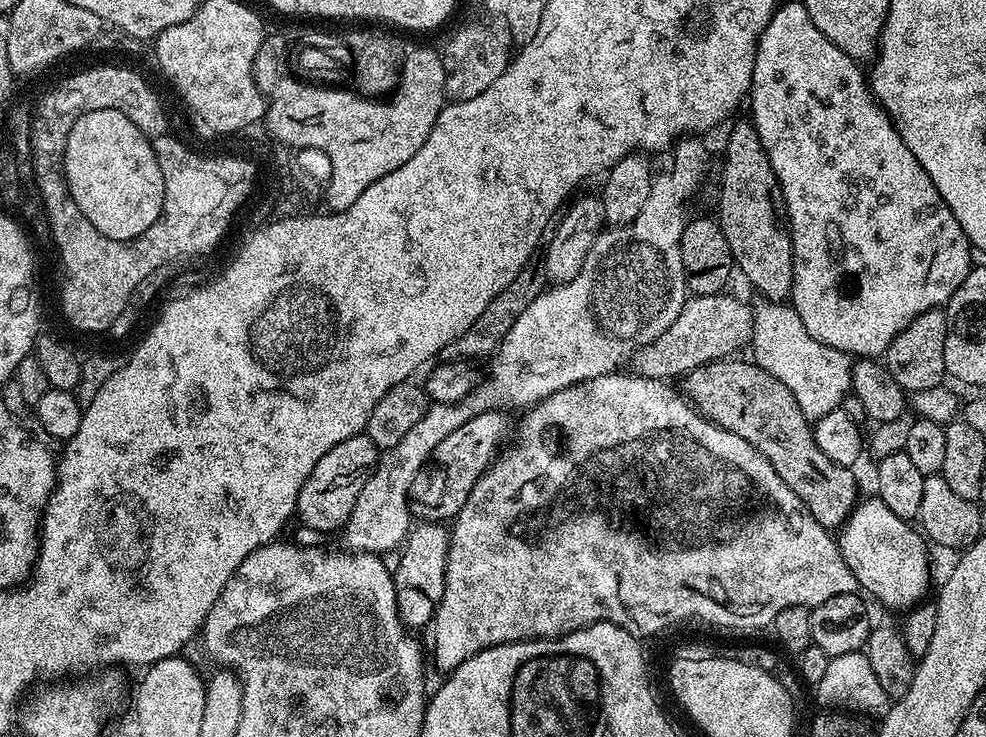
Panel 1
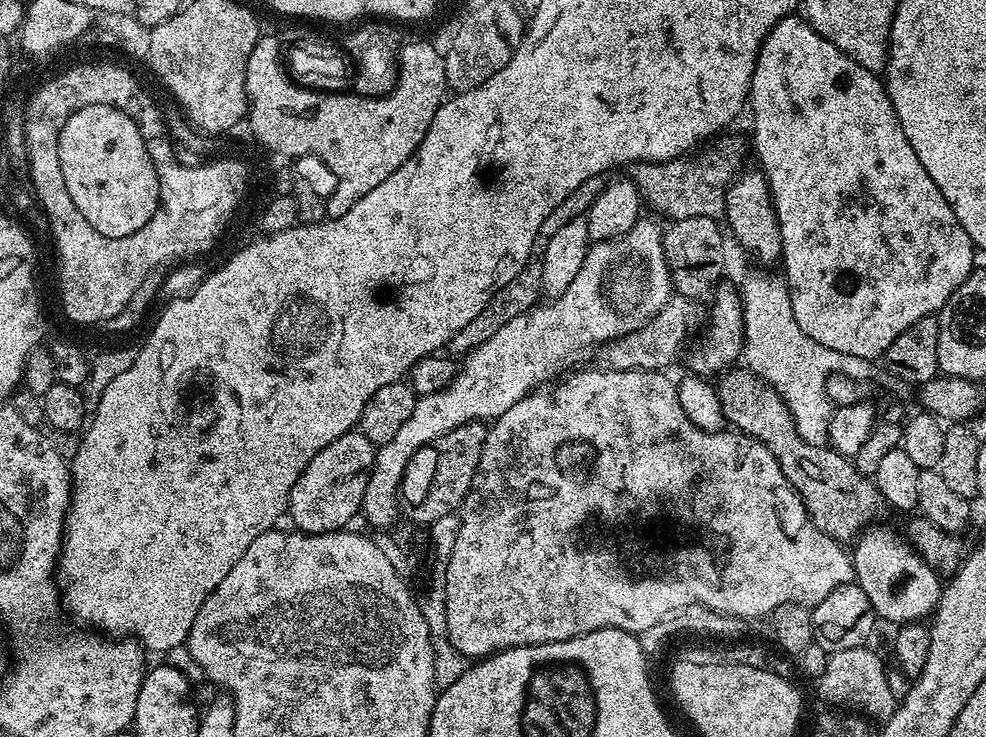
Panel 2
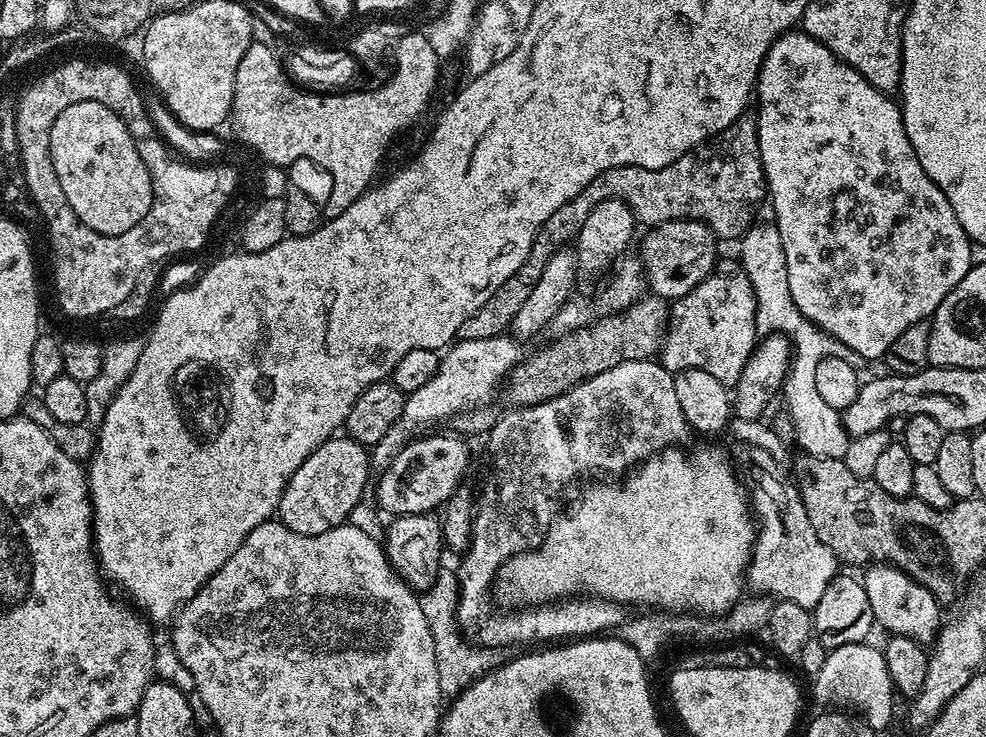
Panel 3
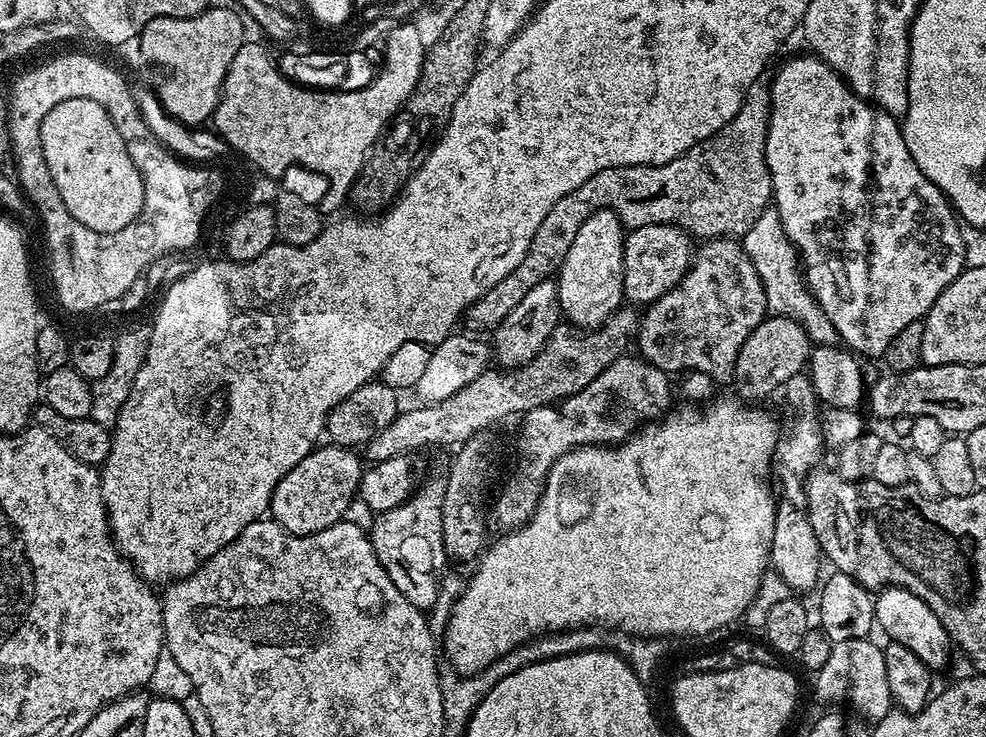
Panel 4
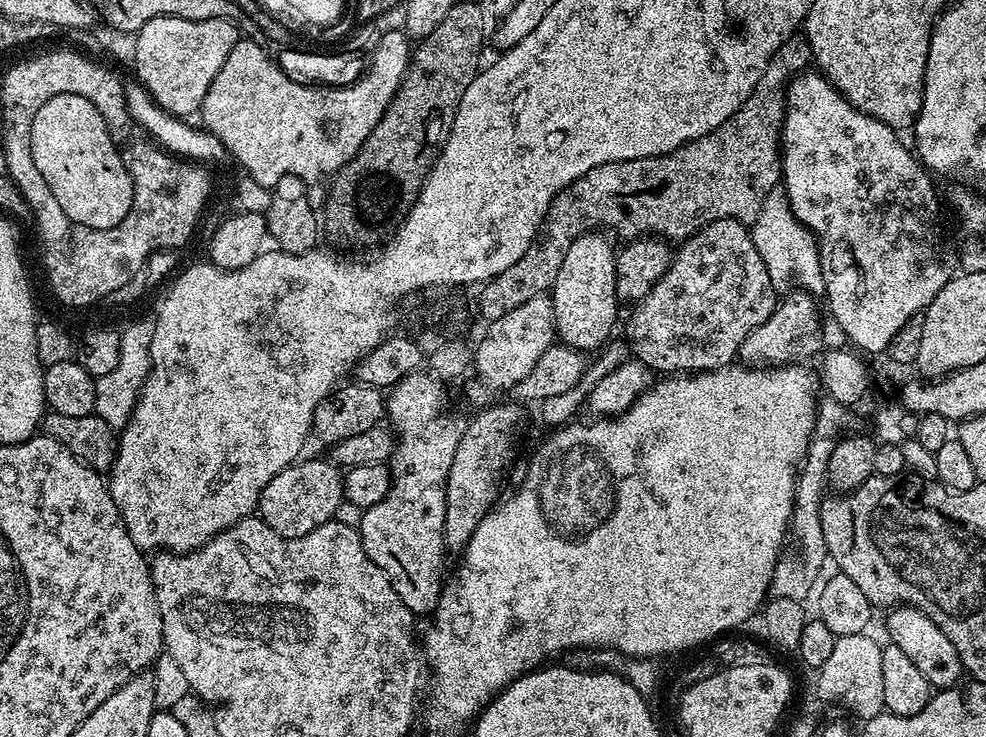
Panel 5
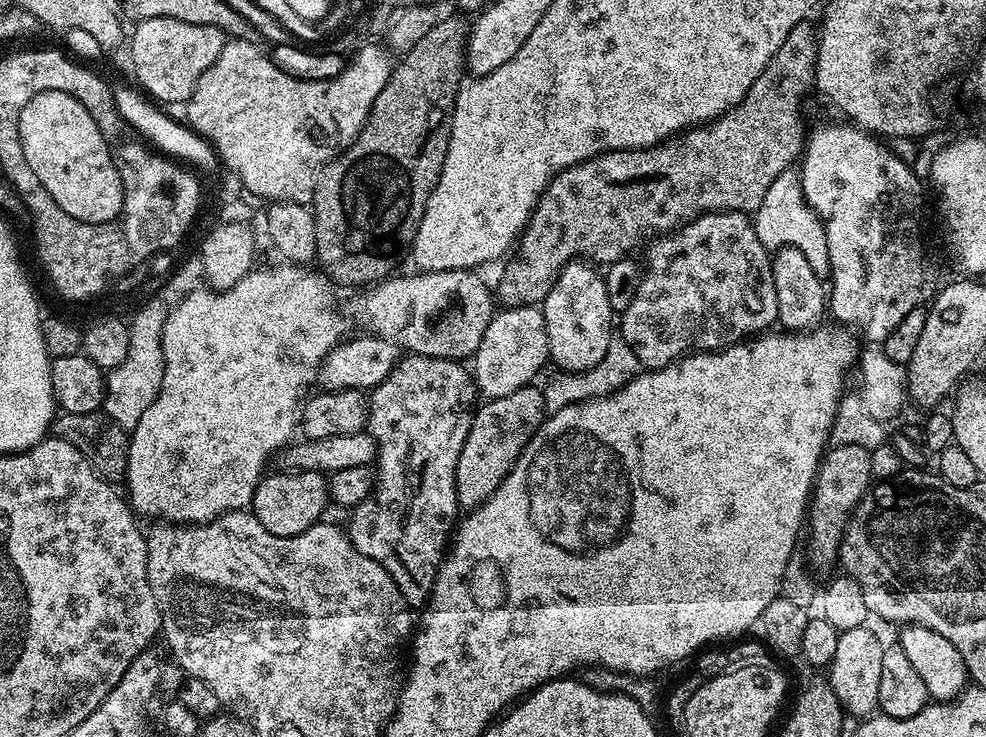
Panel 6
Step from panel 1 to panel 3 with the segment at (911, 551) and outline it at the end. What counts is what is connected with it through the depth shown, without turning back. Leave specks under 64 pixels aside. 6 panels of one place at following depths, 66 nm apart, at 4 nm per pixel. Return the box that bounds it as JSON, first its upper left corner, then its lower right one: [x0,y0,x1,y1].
[863,562,942,645]

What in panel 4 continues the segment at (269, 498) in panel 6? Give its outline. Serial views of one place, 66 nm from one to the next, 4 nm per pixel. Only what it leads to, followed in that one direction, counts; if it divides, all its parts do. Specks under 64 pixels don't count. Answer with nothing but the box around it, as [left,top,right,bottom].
[271,442,361,536]

